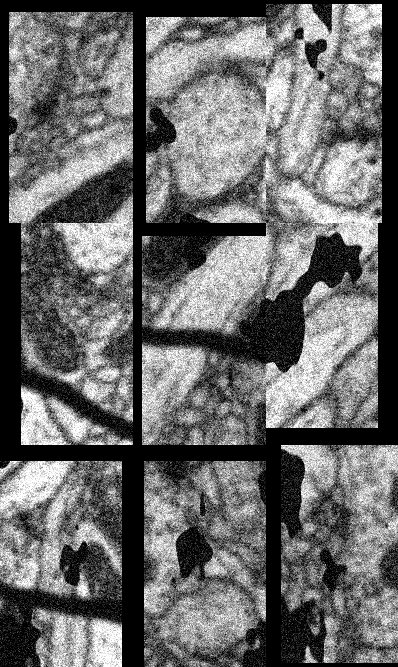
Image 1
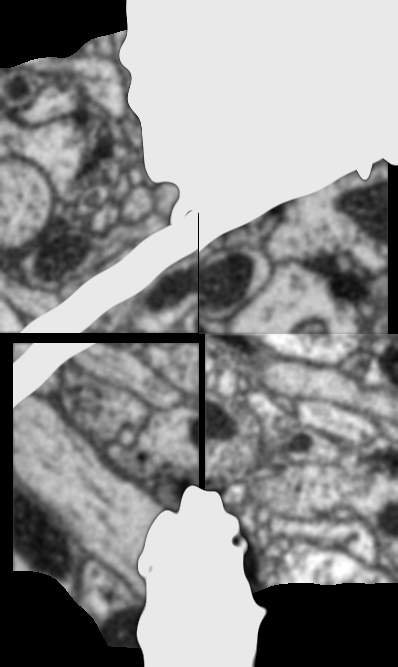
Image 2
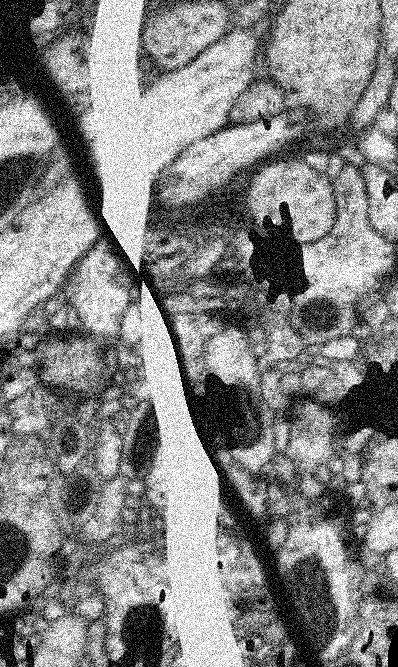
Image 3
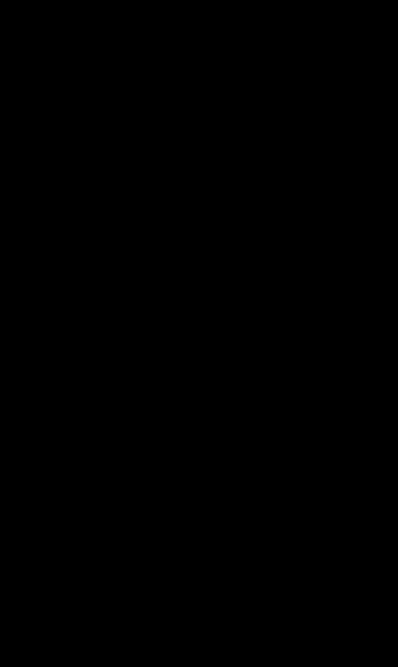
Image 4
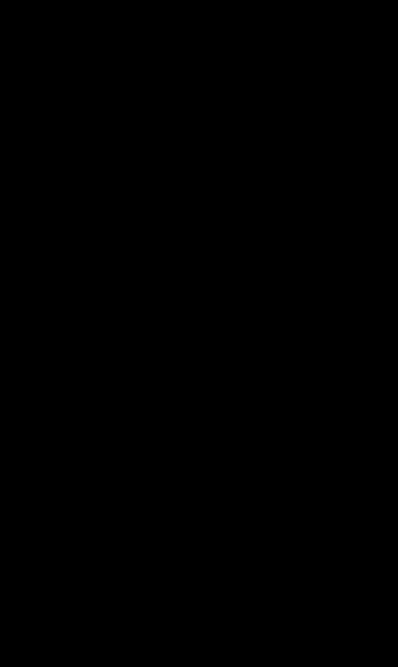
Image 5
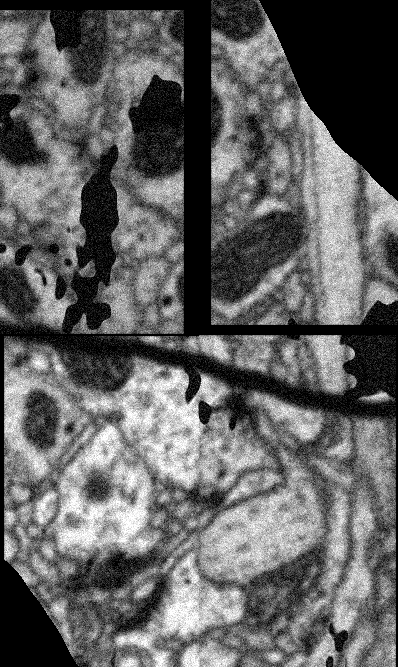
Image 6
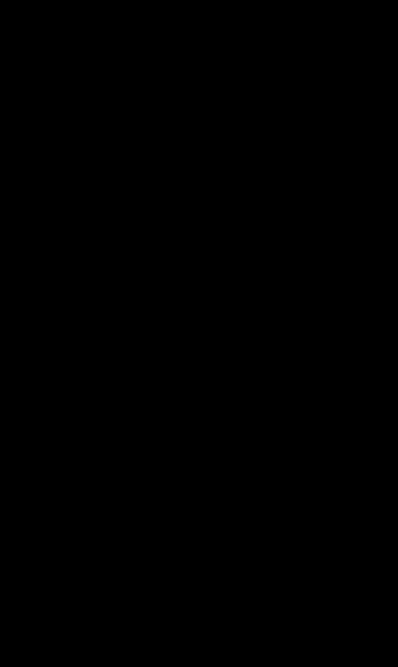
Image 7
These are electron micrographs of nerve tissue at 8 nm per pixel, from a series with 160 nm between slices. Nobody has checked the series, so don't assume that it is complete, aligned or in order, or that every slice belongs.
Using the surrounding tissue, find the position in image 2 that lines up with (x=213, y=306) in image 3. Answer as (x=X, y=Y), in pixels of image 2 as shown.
(x=124, y=318)

